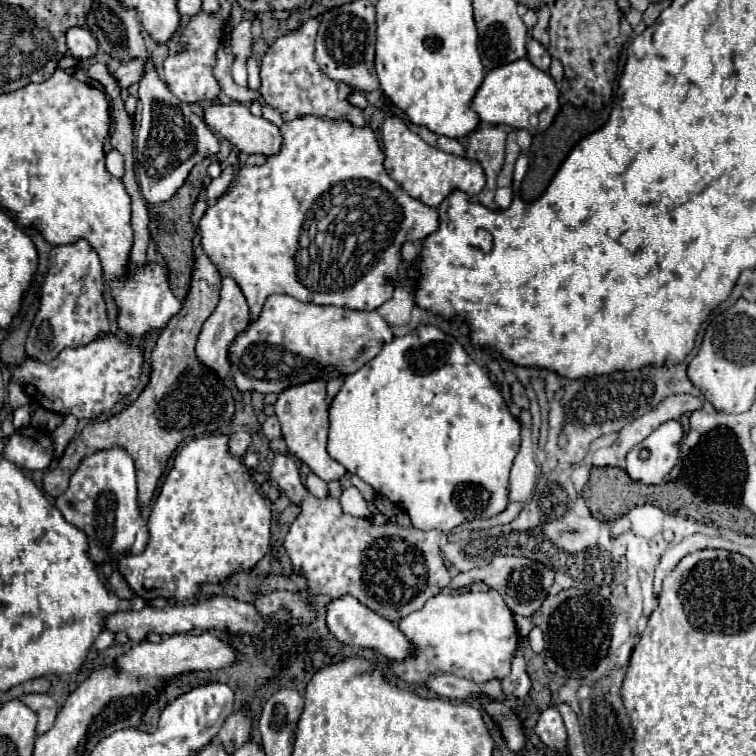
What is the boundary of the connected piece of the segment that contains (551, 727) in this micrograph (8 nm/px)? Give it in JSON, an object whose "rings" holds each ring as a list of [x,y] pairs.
{"rings":[[[548,707],[546,711],[542,711],[540,721],[536,723],[536,733],[550,749],[566,749],[566,729],[556,707]]]}

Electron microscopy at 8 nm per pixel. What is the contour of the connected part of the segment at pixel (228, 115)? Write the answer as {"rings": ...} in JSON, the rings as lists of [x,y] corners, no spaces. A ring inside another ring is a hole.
{"rings":[[[228,103],[228,105],[206,105],[204,107],[204,115],[206,115],[206,123],[216,131],[220,133],[224,139],[228,139],[238,151],[246,153],[246,155],[264,155],[264,157],[272,157],[272,155],[278,155],[280,149],[282,149],[282,135],[280,135],[280,129],[266,121],[264,117],[254,117],[250,113],[250,109],[244,105],[244,103]]]}

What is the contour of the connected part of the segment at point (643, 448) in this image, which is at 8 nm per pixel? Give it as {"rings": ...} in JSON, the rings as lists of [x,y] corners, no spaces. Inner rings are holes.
{"rings":[[[678,421],[662,423],[642,443],[638,443],[626,457],[626,471],[634,481],[644,485],[658,485],[672,471],[680,457],[682,425]]]}

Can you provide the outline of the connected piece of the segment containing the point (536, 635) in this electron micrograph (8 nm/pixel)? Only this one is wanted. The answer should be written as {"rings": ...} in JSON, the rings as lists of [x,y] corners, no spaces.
{"rings":[[[534,627],[528,635],[528,641],[530,641],[530,647],[534,653],[542,653],[544,649],[544,637],[542,637],[542,631],[538,627]]]}

